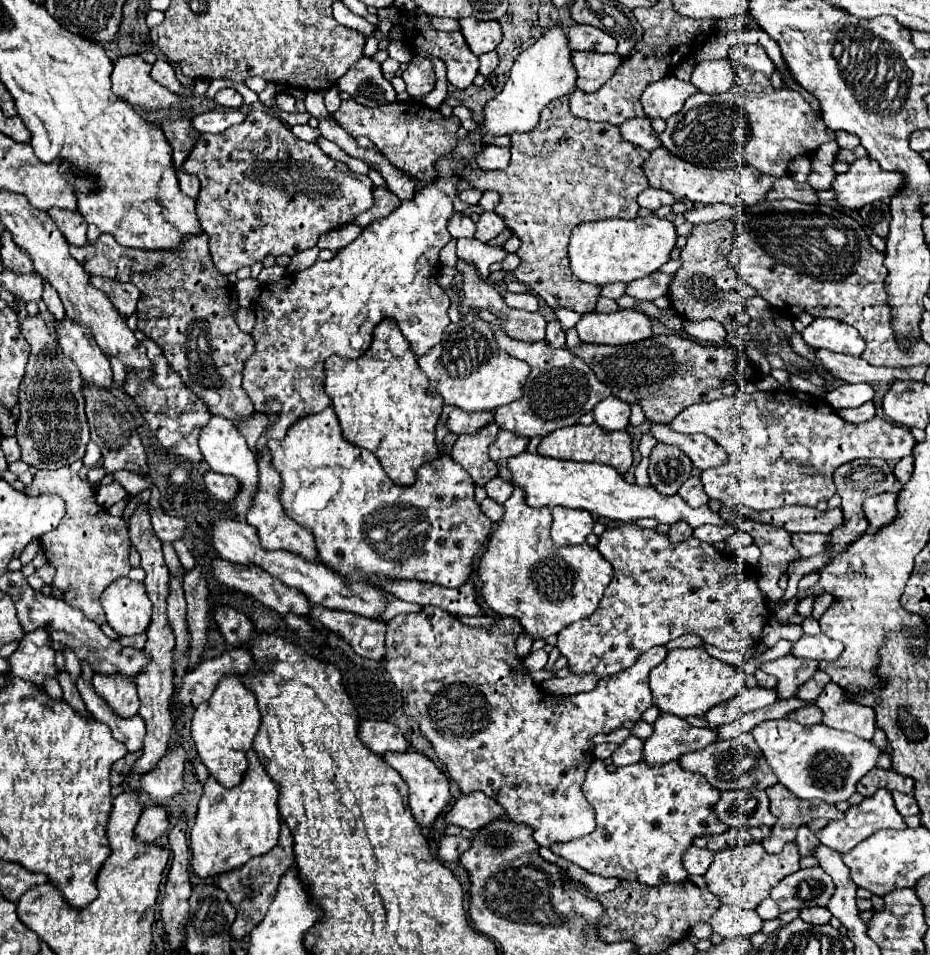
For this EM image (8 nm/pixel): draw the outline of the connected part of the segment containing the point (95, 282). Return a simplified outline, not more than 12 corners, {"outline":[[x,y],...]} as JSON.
{"outline":[[91,277],[123,317],[135,311],[141,297],[131,283]]}

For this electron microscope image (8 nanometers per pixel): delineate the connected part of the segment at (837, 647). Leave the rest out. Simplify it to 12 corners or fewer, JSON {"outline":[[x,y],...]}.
{"outline":[[819,633],[803,635],[791,653],[803,659],[835,661],[841,641]]}

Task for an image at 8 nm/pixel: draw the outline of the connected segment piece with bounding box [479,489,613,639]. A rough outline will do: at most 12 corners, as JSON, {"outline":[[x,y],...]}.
{"outline":[[521,489],[479,563],[483,599],[533,637],[589,617],[613,579],[555,547]]}

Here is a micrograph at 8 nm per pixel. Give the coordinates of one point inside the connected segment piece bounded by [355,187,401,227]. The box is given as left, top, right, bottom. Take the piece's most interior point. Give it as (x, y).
(385, 202)

